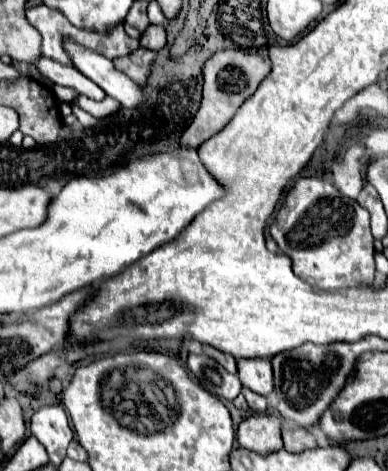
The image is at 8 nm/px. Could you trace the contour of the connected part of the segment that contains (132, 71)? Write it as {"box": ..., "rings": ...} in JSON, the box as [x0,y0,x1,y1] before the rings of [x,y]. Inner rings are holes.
{"box":[113,48,155,84],"rings":[[[137,48],[135,52],[127,54],[127,56],[121,56],[121,58],[115,58],[113,64],[119,72],[127,74],[133,82],[137,84],[145,84],[147,82],[147,74],[149,74],[149,68],[151,68],[151,62],[155,60],[155,52],[153,50],[147,50],[147,48]]]}

